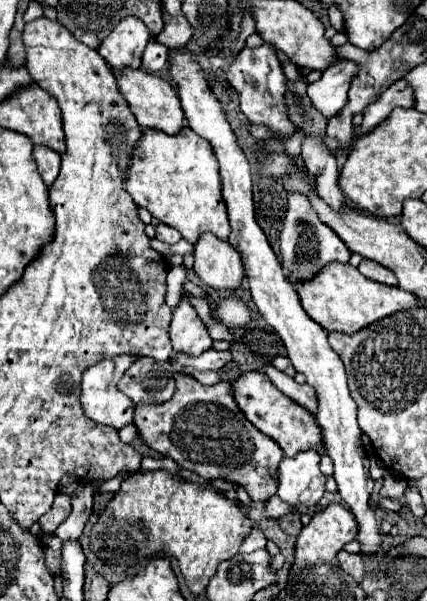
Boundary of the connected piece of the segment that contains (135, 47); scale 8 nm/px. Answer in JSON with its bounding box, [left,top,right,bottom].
[99,17,151,69]

